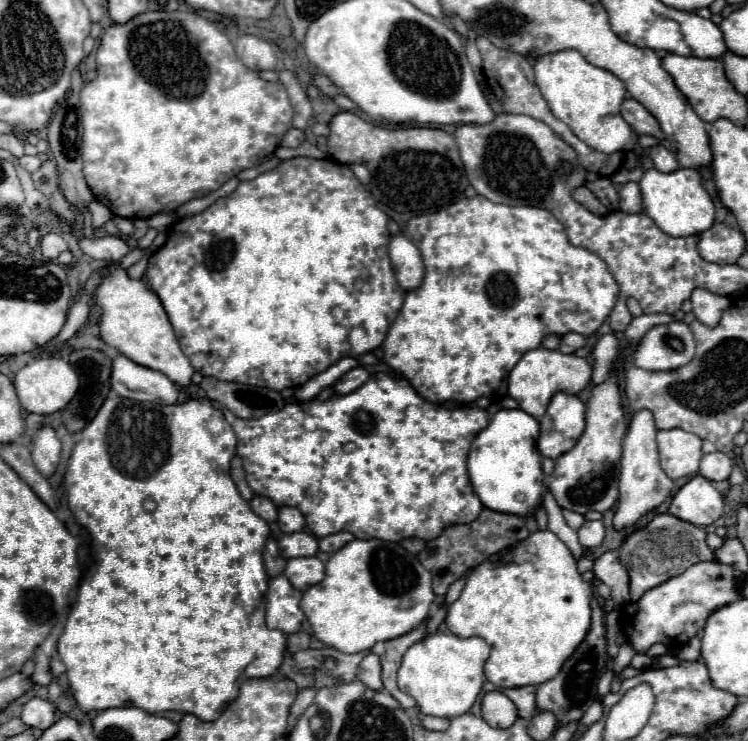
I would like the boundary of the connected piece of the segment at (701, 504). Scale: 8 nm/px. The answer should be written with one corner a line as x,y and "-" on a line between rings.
695,475
673,495
669,513
687,523
707,527
723,515
723,495
709,479

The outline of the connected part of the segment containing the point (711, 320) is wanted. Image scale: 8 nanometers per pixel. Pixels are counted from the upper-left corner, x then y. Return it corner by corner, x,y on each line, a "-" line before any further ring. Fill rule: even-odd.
697,289
691,295
691,303
693,303
693,313
695,317
707,325
707,327
715,327
723,315
723,311
731,305
729,297
721,297
721,295
713,295
705,289

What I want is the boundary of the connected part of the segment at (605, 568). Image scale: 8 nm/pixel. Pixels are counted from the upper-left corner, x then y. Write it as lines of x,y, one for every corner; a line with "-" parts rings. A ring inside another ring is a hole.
607,551
599,559
595,559
593,573
601,583
611,587
611,597
615,605
629,603
629,577
625,575
625,569
621,567
615,551

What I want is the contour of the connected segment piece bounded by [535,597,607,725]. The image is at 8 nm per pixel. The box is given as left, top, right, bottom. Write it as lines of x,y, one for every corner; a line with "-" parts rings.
593,597
591,609
593,609
591,627
589,627
589,633
583,639
583,643
575,649
575,653
565,661
561,671
551,681
545,681
537,687
535,713
551,711
557,717
559,725
569,725
569,723
579,721
583,717
583,713
597,699
597,681
607,669
607,639
605,639
605,625
603,625
605,611
603,611
597,597

